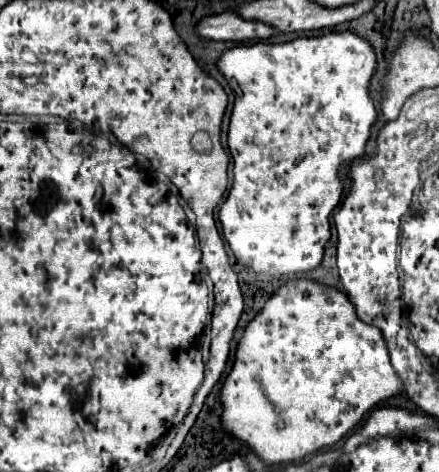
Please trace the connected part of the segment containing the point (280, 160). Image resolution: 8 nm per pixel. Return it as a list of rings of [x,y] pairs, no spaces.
[[[329,32],[319,38],[297,38],[297,40],[291,40],[285,44],[259,42],[259,44],[251,44],[251,46],[235,46],[219,58],[217,68],[225,74],[227,80],[235,80],[241,88],[241,96],[237,96],[237,100],[235,100],[231,122],[229,122],[227,146],[233,156],[233,186],[219,210],[223,236],[229,242],[235,258],[243,266],[247,266],[255,272],[265,272],[271,276],[291,276],[291,274],[301,274],[301,272],[313,270],[319,266],[319,262],[323,258],[323,246],[327,244],[327,240],[331,236],[329,216],[335,210],[335,206],[339,204],[341,192],[343,192],[343,184],[341,184],[337,172],[343,166],[343,162],[351,162],[363,154],[371,124],[377,118],[377,110],[369,98],[369,80],[375,72],[375,52],[369,42],[365,42],[363,38],[359,38],[353,32]]]

